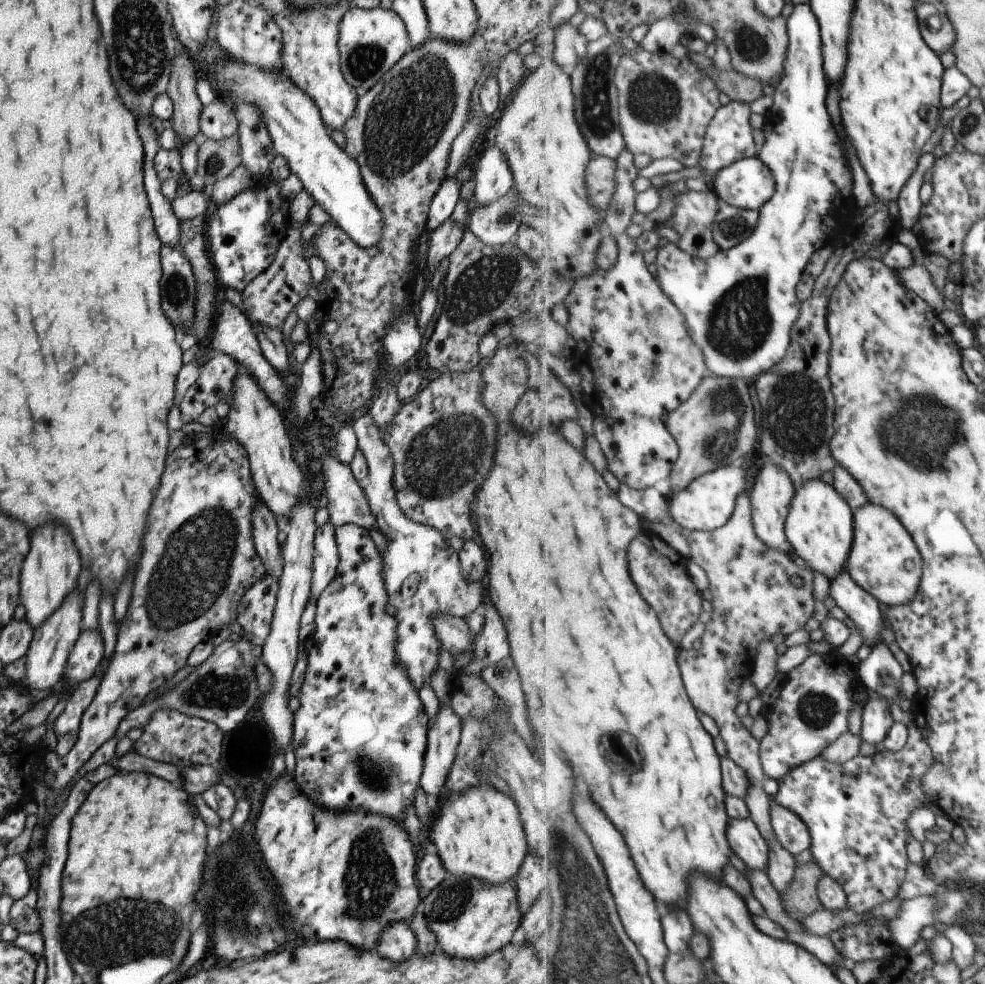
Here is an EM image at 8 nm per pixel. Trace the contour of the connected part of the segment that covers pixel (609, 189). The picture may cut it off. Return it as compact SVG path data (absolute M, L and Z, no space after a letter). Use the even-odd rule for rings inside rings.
M594 155L588 164L587 174L592 204L606 213L618 189L618 161Z

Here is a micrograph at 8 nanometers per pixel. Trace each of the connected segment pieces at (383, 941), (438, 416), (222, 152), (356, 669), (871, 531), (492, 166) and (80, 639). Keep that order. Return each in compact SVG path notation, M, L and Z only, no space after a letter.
M405 921L389 923L379 933L375 952L392 961L408 959L417 952L416 938Z
M479 369L463 373L443 373L424 384L410 401L402 403L391 424L381 433L393 459L393 490L397 506L413 522L433 527L442 536L466 541L473 534L471 504L475 490L487 474L495 448L493 415L481 404L482 378Z
M237 134L222 141L200 139L196 154L197 176L201 176L205 186L211 185L241 165L240 146Z
M347 523L334 528L336 549L338 552L338 565L333 578L326 584L321 594L316 598L316 611L314 614L314 631L307 638L305 647L306 669L303 680L294 693L299 700L299 707L292 714L293 730L291 744L295 754L293 778L297 786L319 806L329 810L365 809L370 813L385 815L402 822L401 812L408 802L414 799L416 786L419 786L423 755L426 747L426 730L429 718L425 714L424 706L419 700L417 691L412 687L407 671L400 664L395 654L397 621L394 616L385 613L385 604L388 603L387 591L382 577L382 556L377 551L369 531L365 527L353 523Z
M869 501L864 507L855 510L855 519L856 536L845 570L851 573L857 584L887 606L902 605L912 601L913 596L919 590L919 582L921 582L924 570L923 558L921 558L920 548L917 548L916 539L913 540L909 529L891 509L875 502Z
M489 146L473 164L473 202L486 205L512 188L508 160L498 146Z
M81 630L69 651L63 677L73 684L89 678L103 659L103 642L99 630Z

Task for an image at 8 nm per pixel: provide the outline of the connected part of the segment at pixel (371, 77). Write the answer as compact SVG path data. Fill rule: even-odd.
M375 7L347 9L338 20L337 48L339 66L345 82L353 87L357 96L361 96L389 70L399 58L408 51L408 34L398 14L391 8Z

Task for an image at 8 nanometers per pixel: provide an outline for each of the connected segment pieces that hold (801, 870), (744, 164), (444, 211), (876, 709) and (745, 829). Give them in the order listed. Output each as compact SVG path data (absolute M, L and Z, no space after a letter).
M815 860L798 865L788 891L781 894L784 909L791 917L802 921L823 908L819 898L818 884L824 873Z
M755 155L719 171L712 189L722 202L759 211L776 193L776 178L764 160Z
M447 177L441 181L435 191L431 202L428 204L428 217L426 230L435 230L446 218L450 218L454 206L458 201L458 182L455 177Z
M874 695L864 704L860 734L866 742L875 745L885 740L894 723L889 704L887 697Z
M752 817L732 819L728 834L731 848L746 866L768 870L770 846Z

